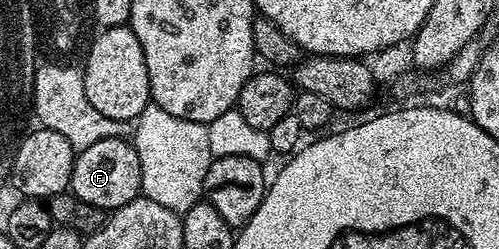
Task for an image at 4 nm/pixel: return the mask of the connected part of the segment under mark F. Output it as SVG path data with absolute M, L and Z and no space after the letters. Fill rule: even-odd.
M118 136L101 138L101 142L93 142L93 146L78 149L69 191L71 195L81 198L81 202L89 202L89 206L97 206L104 210L114 210L140 199L141 162L138 161L134 143L130 139Z

